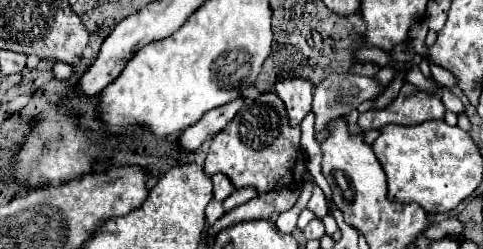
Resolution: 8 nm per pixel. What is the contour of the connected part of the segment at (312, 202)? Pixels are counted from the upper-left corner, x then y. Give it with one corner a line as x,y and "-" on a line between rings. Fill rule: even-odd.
319,187
313,189
313,195
309,199
309,205
307,205
319,219
323,219
327,213
329,213
329,205
327,205
327,199
323,195
323,191

